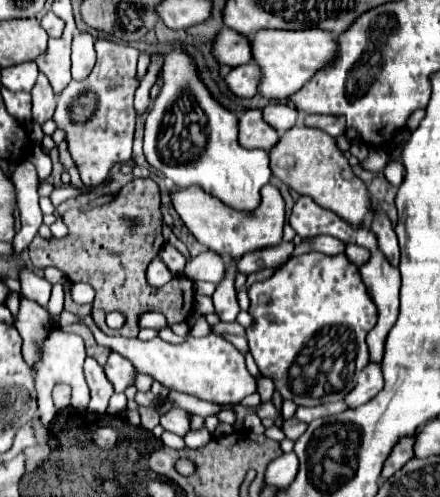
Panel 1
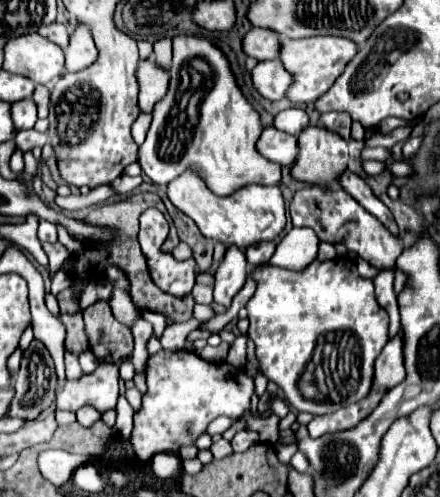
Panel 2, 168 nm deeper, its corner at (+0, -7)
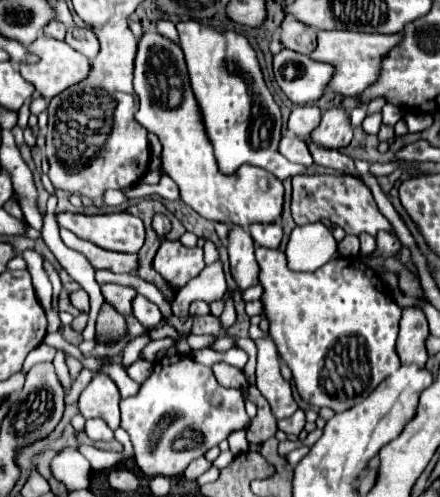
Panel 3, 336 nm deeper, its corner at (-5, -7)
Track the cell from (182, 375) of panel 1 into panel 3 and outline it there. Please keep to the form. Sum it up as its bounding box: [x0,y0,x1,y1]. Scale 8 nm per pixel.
[120,356,250,476]

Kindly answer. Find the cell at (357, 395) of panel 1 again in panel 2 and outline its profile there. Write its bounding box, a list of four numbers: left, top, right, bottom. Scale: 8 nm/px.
[373,332,405,390]

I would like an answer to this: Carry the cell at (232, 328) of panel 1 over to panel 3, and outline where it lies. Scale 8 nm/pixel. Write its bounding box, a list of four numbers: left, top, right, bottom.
[256,338,298,418]

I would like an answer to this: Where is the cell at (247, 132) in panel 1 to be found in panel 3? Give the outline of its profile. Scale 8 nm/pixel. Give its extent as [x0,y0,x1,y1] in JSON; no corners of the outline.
[278,136,312,166]

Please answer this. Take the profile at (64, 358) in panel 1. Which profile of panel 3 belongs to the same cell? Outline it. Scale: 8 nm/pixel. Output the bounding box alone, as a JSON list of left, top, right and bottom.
[86,418,114,440]

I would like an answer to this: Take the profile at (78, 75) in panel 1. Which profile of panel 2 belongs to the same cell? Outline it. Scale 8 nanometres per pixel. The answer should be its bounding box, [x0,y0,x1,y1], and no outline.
[65,24,97,72]

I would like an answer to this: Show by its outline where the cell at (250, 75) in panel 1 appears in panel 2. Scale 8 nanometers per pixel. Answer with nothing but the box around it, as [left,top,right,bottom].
[251,58,293,100]

